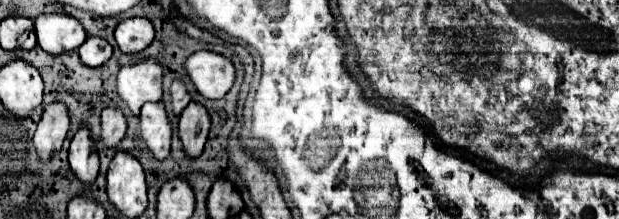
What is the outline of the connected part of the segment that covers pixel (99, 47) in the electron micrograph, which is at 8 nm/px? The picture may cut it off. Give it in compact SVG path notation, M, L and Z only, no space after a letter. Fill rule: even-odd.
M89 36L83 46L79 46L79 56L83 60L83 64L95 68L95 66L101 66L105 64L113 54L113 48L107 40L103 38L95 38L95 36Z

